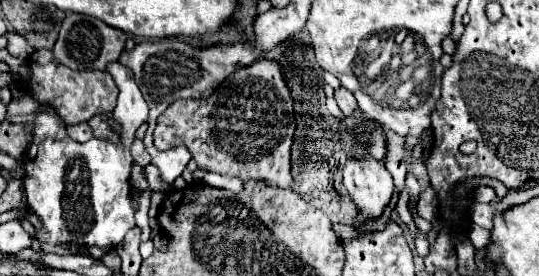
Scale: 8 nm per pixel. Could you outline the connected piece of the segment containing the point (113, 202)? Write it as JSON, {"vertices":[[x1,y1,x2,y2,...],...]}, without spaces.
{"vertices":[[117,61,107,67,107,71,113,75,117,87,119,87,119,99,117,107,113,111,113,119,119,123,119,145,115,145,109,139,91,138,91,141,77,143,67,135,65,125,57,117,55,111,45,111,39,117,35,117,33,123,33,141,25,157,25,197,27,197,27,209,33,211,41,227,35,227,35,239,41,243,61,245,61,243,75,243,75,245,87,245,87,247,115,247,123,241,125,233,135,227,135,207,131,201,131,183,129,183,129,171,133,165,131,157,131,143,135,139,135,131,143,121,147,121,147,103,143,95,139,93,139,87,135,85,135,79,131,77,131,71,127,67,119,65]]}

